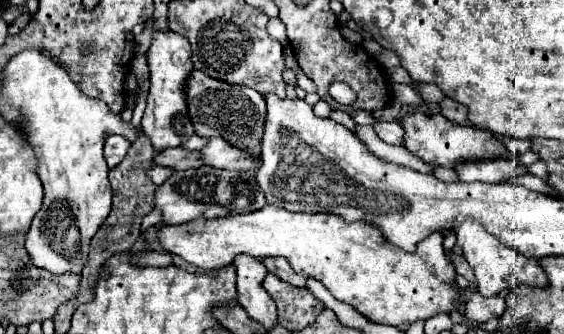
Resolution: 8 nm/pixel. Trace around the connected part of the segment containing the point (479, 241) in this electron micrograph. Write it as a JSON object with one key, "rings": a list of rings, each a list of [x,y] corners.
{"rings":[[[464,222],[464,226],[456,230],[456,236],[458,236],[458,246],[464,250],[464,258],[468,260],[470,268],[476,274],[476,290],[482,296],[488,296],[488,298],[498,296],[502,290],[510,290],[520,284],[528,288],[548,286],[548,278],[536,258],[526,258],[518,250],[504,246],[498,238],[492,238],[492,234],[484,230],[484,226],[478,226],[474,222]]]}

